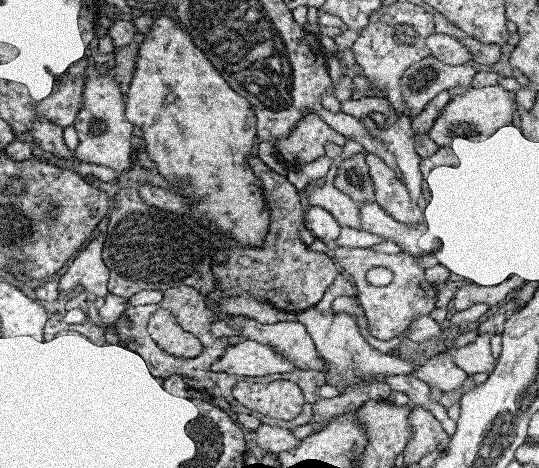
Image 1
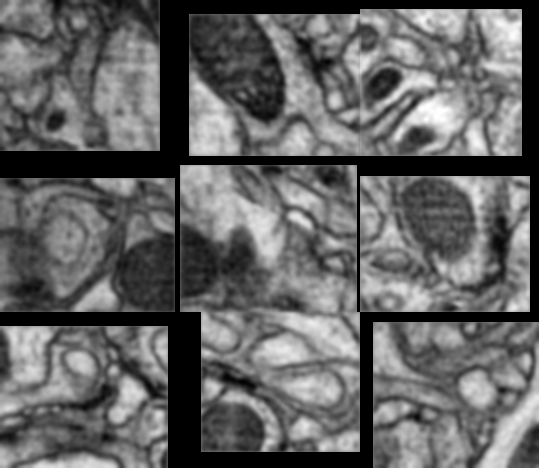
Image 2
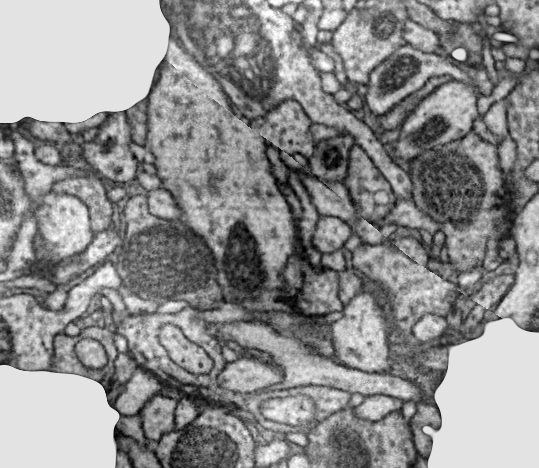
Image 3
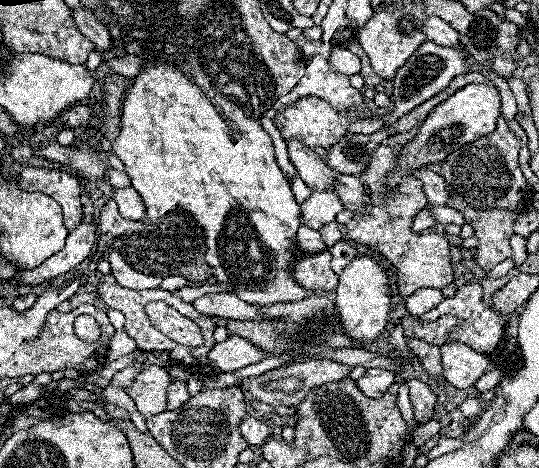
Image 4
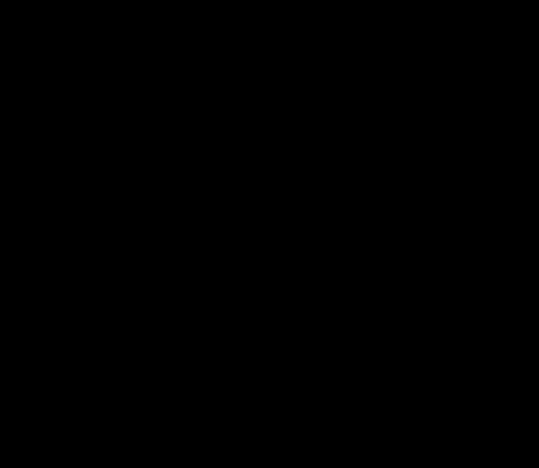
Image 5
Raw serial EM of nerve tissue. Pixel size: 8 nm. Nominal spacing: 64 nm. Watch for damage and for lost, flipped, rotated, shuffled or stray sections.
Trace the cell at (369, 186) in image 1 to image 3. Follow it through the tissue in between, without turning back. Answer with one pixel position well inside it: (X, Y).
(330, 161)

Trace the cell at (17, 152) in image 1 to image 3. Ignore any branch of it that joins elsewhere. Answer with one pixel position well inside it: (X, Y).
(47, 155)

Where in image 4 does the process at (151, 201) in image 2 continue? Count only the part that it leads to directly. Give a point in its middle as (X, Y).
(119, 179)

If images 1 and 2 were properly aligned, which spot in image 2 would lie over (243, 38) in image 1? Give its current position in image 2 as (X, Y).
(234, 46)

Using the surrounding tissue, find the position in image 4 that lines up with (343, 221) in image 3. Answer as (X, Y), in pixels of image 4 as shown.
(340, 197)

